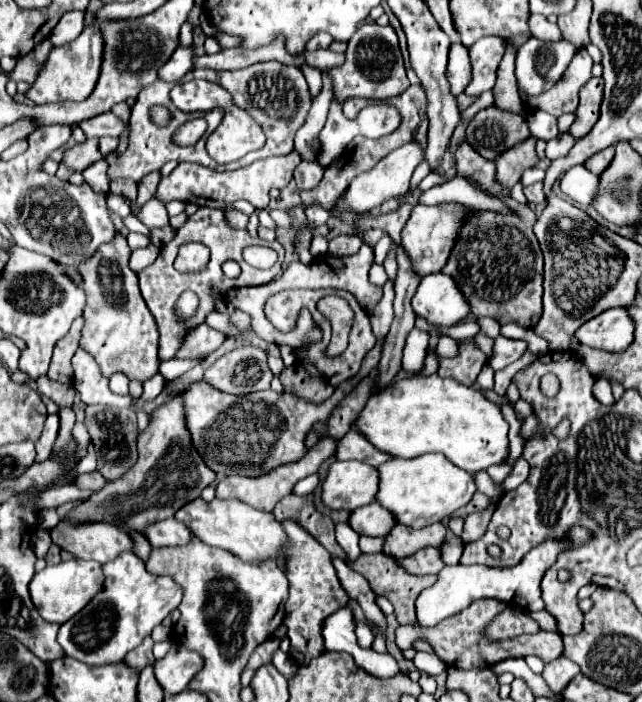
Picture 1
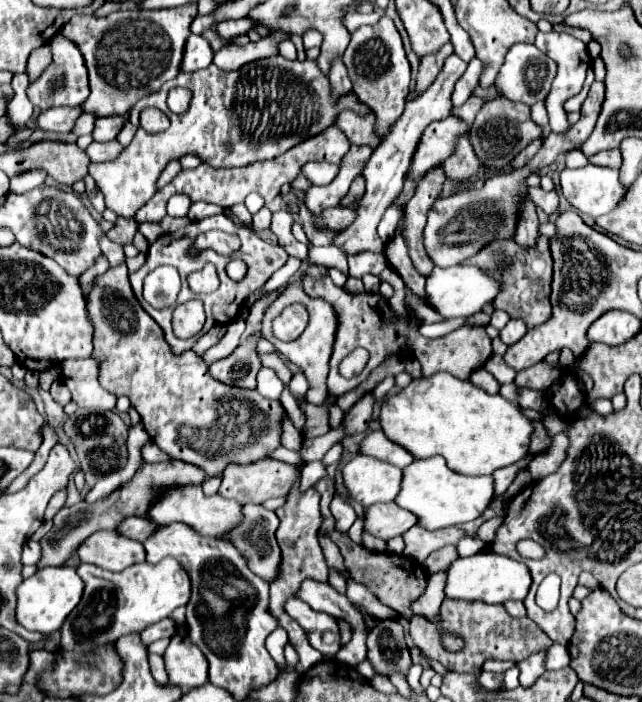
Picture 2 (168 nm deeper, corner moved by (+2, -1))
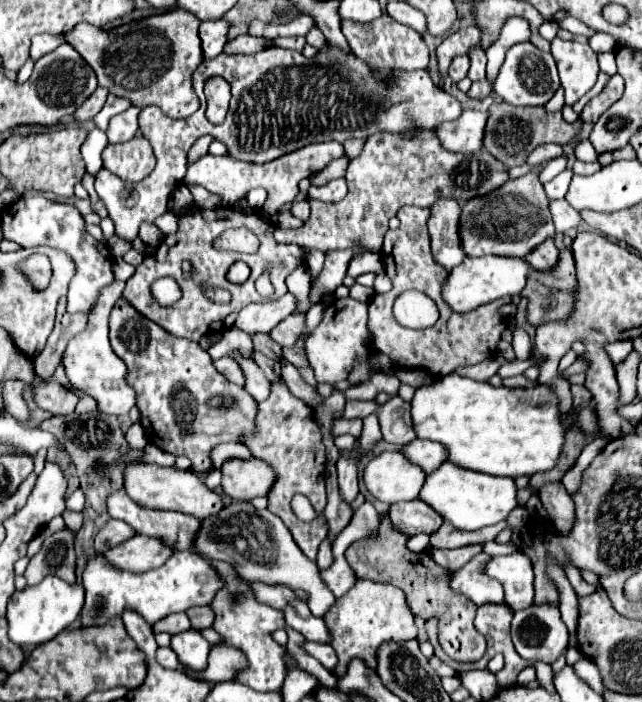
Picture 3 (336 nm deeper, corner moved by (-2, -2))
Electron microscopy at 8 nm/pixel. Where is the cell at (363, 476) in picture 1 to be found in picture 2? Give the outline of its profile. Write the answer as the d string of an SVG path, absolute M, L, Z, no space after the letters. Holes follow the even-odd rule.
M360 454L342 468L342 480L350 498L364 508L376 502L392 502L400 490L400 474L400 468Z

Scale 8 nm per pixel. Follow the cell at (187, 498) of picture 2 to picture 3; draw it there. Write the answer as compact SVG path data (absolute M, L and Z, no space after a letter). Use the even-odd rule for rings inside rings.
M142 461L126 465L124 489L130 495L130 499L144 507L160 507L164 511L186 511L188 515L196 515L196 519L216 515L216 511L224 507L222 499L214 491L210 491L194 471L180 471L174 467L160 467Z

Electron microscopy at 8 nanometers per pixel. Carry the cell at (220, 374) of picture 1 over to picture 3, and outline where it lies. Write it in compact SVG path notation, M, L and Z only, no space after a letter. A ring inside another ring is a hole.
M226 355L226 357L222 357L222 359L218 359L218 361L214 361L214 367L230 381L230 383L236 383L236 385L244 385L244 375L242 375L242 369L240 369L240 365L230 357L230 355Z

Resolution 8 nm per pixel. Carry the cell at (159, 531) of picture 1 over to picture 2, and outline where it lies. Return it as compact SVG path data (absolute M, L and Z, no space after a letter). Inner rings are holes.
M126 518L120 526L118 532L136 540L136 542L144 542L148 536L152 536L158 530L158 524L152 522L150 518Z

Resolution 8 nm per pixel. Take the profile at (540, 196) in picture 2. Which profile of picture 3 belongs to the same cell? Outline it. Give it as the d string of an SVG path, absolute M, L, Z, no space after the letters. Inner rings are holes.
M566 199L550 201L550 211L552 211L554 225L556 225L558 233L568 233L568 231L576 229L580 225L580 221L582 221L580 213L574 207L570 207Z

